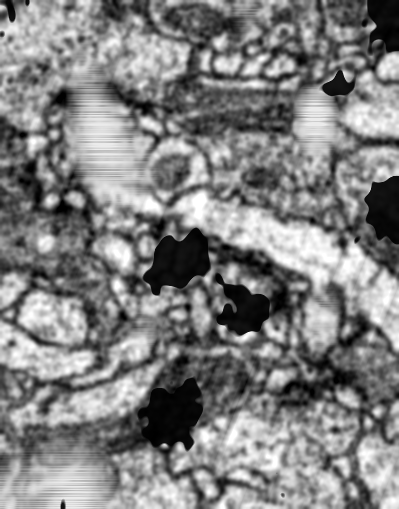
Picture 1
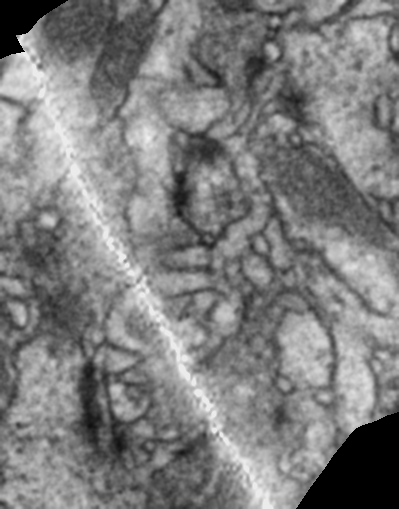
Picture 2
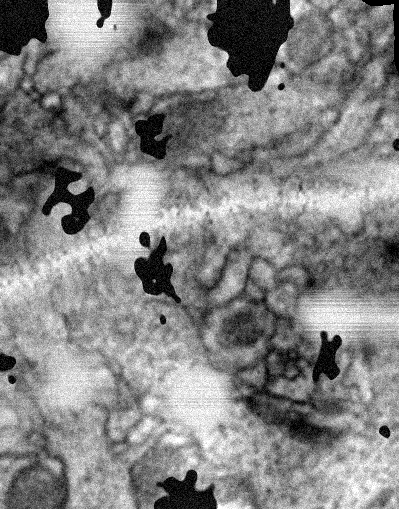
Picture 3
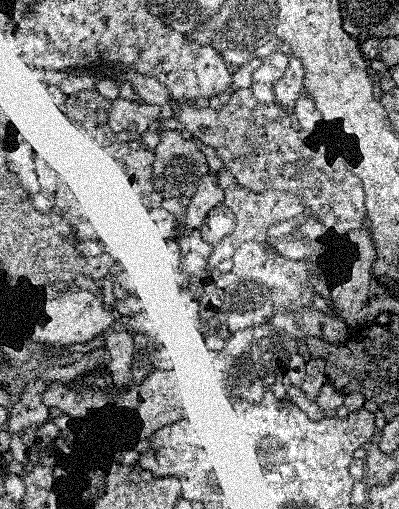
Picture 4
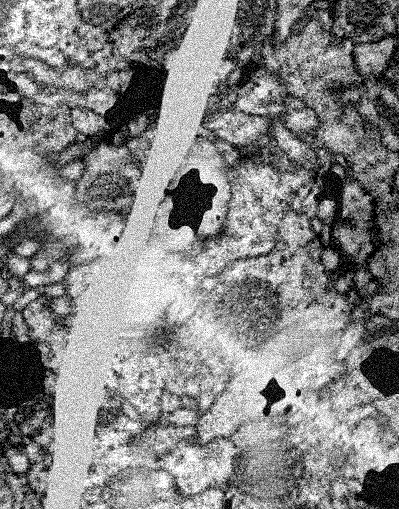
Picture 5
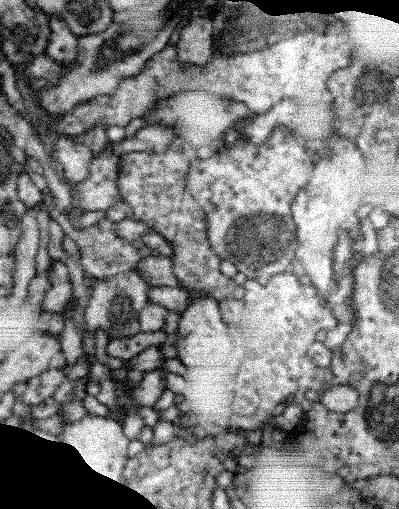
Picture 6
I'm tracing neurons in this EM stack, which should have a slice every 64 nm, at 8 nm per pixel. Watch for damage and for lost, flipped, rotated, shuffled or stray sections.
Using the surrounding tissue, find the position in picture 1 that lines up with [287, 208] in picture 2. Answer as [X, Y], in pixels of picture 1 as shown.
[198, 354]

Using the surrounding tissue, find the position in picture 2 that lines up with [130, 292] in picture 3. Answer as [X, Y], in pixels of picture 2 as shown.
[123, 195]

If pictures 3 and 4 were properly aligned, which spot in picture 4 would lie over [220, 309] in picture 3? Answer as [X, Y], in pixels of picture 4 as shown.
[204, 188]

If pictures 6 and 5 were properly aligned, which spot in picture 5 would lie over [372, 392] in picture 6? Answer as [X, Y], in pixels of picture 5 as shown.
[155, 473]

